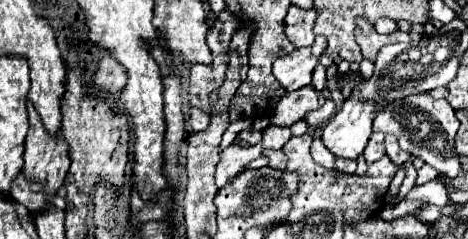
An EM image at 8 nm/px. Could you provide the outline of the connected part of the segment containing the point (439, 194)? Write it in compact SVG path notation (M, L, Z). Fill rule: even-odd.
M437 178L423 185L415 185L406 195L407 200L421 200L439 207L446 206L449 198L445 187Z

